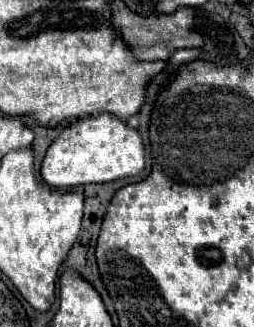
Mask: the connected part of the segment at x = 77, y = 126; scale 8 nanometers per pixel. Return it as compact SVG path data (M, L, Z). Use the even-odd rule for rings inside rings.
M100 114L98 118L82 118L60 132L50 144L42 160L42 180L56 190L76 188L92 182L110 182L126 176L136 176L144 170L144 146L134 128L116 116Z

